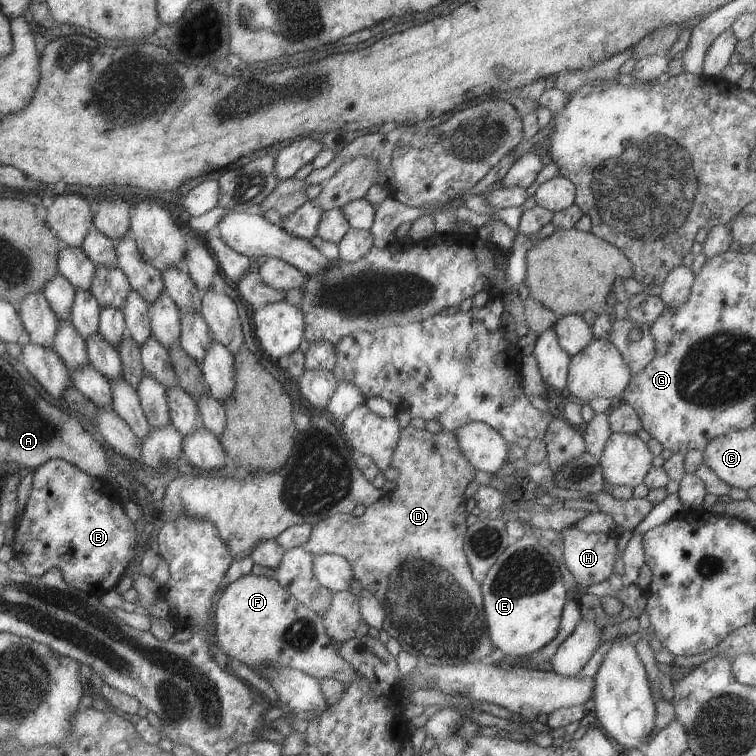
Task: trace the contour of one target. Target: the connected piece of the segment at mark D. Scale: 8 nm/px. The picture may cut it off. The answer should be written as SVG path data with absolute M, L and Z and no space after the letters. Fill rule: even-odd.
M409 425L400 429L390 467L399 473L393 491L368 505L359 518L338 513L317 522L302 548L311 555L332 553L341 556L349 564L353 579L358 580L385 610L382 629L399 643L401 651L415 656L418 662L451 664L463 662L465 658L483 658L483 654L493 647L487 642L479 584L472 578L462 548L467 528L465 519L469 514L465 510L463 494L476 471L463 457L453 431L430 434Z

